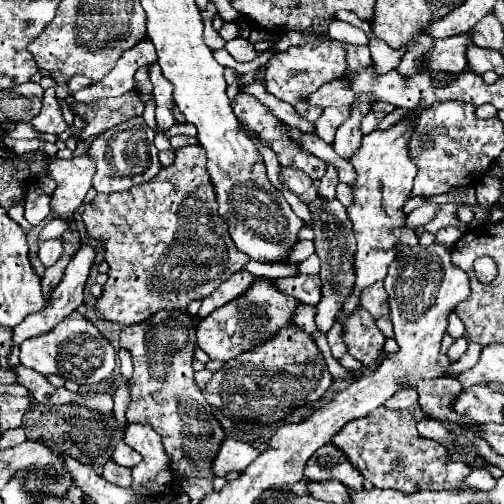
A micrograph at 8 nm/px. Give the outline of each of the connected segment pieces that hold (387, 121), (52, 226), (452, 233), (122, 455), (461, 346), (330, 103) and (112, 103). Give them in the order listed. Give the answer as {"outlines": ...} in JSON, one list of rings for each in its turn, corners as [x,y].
{"outlines":[[[[396,108],[392,113],[386,115],[386,117],[378,124],[377,129],[379,130],[387,130],[394,123],[400,120],[406,113],[407,109],[404,108]]],[[[54,219],[54,221],[50,221],[50,223],[42,229],[40,239],[60,239],[62,233],[64,233],[68,227],[70,227],[70,221],[66,221],[66,219]]],[[[446,227],[446,229],[440,229],[438,233],[436,233],[436,241],[438,243],[444,243],[444,245],[454,245],[458,239],[462,237],[462,233],[456,229],[456,227]]],[[[124,441],[118,443],[118,447],[114,449],[112,455],[114,463],[120,463],[122,467],[136,467],[136,463],[140,463],[140,455],[136,455],[136,451],[132,451],[132,447],[128,447]]],[[[464,337],[456,339],[456,341],[454,341],[454,345],[448,349],[448,357],[450,357],[450,361],[458,361],[458,359],[466,353],[466,349],[468,349],[466,339],[464,339]]],[[[336,79],[330,83],[324,83],[318,91],[308,95],[308,103],[320,105],[320,107],[350,107],[354,101],[354,93],[350,89],[348,79]]],[[[130,91],[116,99],[102,99],[100,103],[72,103],[70,111],[86,121],[86,127],[80,129],[78,139],[88,141],[90,137],[100,135],[102,131],[130,119],[134,115],[142,115],[144,103],[140,101],[136,91]]]]}

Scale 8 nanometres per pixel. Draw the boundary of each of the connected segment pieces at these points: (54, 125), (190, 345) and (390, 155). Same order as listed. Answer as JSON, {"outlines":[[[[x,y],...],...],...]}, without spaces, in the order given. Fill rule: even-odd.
{"outlines":[[[[46,93],[42,99],[42,111],[36,119],[32,119],[32,125],[40,133],[54,133],[60,135],[66,131],[66,121],[62,117],[60,103],[56,103],[56,93]]],[[[160,311],[160,315],[152,315],[152,319],[148,319],[148,323],[136,323],[132,327],[126,327],[122,329],[120,333],[120,347],[122,349],[128,349],[130,355],[132,355],[132,361],[134,361],[134,373],[132,373],[132,381],[130,381],[130,407],[126,411],[126,419],[128,423],[148,423],[160,437],[162,437],[162,443],[164,443],[164,449],[168,451],[168,455],[172,455],[172,471],[176,471],[176,477],[206,477],[206,479],[214,479],[212,475],[212,459],[216,457],[216,449],[220,449],[220,443],[224,439],[224,431],[218,423],[218,419],[214,417],[212,413],[212,407],[208,405],[208,401],[204,399],[200,387],[194,383],[194,369],[192,369],[192,359],[194,359],[194,349],[196,349],[196,327],[192,325],[192,319],[184,313],[184,311]]],[[[404,117],[388,131],[372,131],[362,137],[362,145],[352,155],[350,163],[356,171],[356,181],[352,185],[354,205],[348,207],[348,217],[352,221],[352,231],[358,241],[354,255],[356,287],[354,293],[346,299],[342,311],[350,315],[360,303],[360,291],[376,281],[384,281],[388,265],[396,259],[396,243],[418,245],[418,235],[412,229],[402,227],[406,215],[402,207],[412,191],[412,181],[416,177],[416,165],[408,159],[408,139],[414,131],[414,125]],[[362,175],[362,177],[360,177]]]]}

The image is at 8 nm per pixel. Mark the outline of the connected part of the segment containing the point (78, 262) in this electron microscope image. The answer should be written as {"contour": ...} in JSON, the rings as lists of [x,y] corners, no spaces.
{"contour":[[[84,245],[84,247],[76,253],[76,257],[68,263],[60,285],[52,291],[52,297],[50,297],[50,301],[46,303],[46,307],[44,307],[42,311],[38,311],[36,315],[28,315],[22,323],[16,325],[16,329],[12,329],[12,341],[14,341],[14,345],[22,345],[22,341],[26,341],[26,339],[32,339],[32,337],[38,337],[38,335],[44,335],[44,333],[52,331],[64,317],[68,317],[78,305],[82,305],[82,299],[84,299],[82,291],[84,291],[84,285],[86,285],[90,267],[92,267],[92,263],[94,263],[94,253],[96,253],[96,251],[94,251],[90,245]]]}

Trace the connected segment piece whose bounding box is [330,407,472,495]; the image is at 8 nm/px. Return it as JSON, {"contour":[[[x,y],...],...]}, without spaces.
{"contour":[[[380,407],[368,417],[346,423],[332,437],[330,443],[338,447],[348,457],[348,461],[362,473],[362,477],[378,489],[396,489],[406,495],[426,489],[472,489],[466,483],[466,477],[472,471],[470,465],[462,461],[448,461],[444,445],[432,439],[420,439],[416,431],[416,421],[406,409],[388,411]]]}

